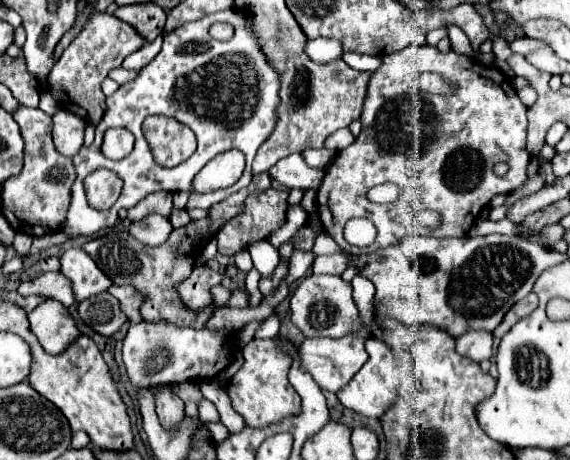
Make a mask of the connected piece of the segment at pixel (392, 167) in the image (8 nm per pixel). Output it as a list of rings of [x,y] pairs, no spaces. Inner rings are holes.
[[[407,46],[399,52],[383,56],[383,64],[373,72],[363,114],[361,114],[363,130],[359,138],[345,150],[341,150],[335,160],[327,166],[321,188],[317,190],[317,204],[321,210],[319,218],[327,234],[349,254],[367,254],[377,248],[391,246],[405,236],[435,236],[435,238],[461,238],[469,234],[469,228],[477,220],[481,208],[489,204],[489,200],[497,194],[509,194],[519,188],[527,180],[529,154],[525,150],[527,138],[527,106],[521,104],[511,80],[497,68],[487,68],[473,58],[461,58],[455,52],[439,52],[433,46]],[[421,72],[437,72],[445,80],[455,82],[457,90],[449,96],[443,94],[427,94],[419,88]],[[423,126],[429,126],[433,132],[427,136],[427,146],[423,148]],[[499,160],[507,160],[511,170],[505,178],[493,174],[493,164]],[[385,182],[395,182],[401,186],[401,194],[391,204],[373,204],[367,200],[367,192]],[[423,208],[435,208],[443,216],[443,224],[437,230],[421,228],[415,222],[415,214]],[[351,218],[369,218],[377,228],[377,238],[367,248],[357,248],[345,242],[343,226]]]

